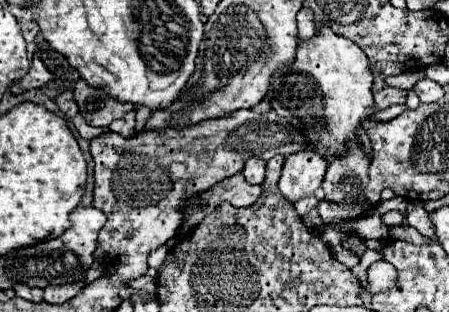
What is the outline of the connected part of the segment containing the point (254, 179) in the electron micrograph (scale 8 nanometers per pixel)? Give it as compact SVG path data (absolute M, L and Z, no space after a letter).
M251 157L245 163L243 175L245 175L245 179L249 183L263 183L263 179L265 179L265 161L263 159L257 159L257 157Z

